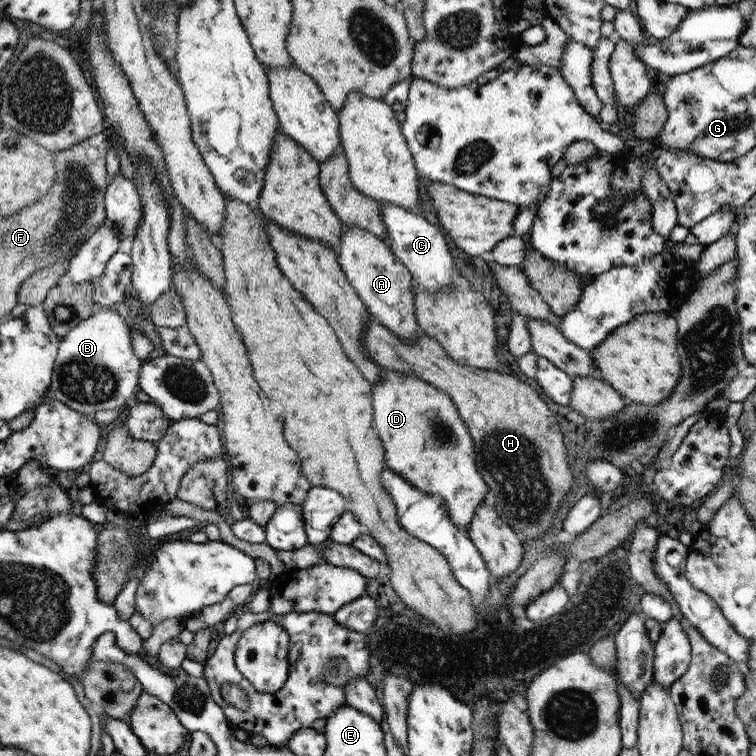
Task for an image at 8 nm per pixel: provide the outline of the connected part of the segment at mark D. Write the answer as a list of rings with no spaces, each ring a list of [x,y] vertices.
[[[383,369],[383,380],[373,386],[373,430],[384,444],[386,469],[400,474],[413,488],[426,495],[437,495],[444,500],[448,516],[454,526],[468,531],[476,510],[488,500],[488,486],[478,472],[474,443],[467,425],[459,416],[456,405],[440,390],[409,375]]]

